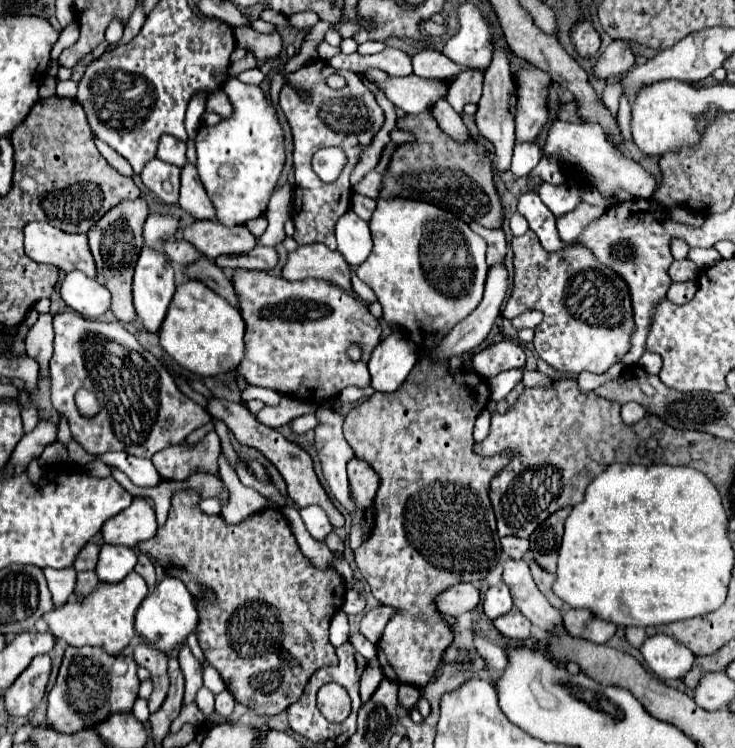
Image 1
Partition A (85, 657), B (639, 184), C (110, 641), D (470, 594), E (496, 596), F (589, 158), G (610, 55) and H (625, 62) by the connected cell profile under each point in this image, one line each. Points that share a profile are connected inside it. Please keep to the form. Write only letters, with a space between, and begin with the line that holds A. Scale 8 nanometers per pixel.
A
B F
C
D
E
G H

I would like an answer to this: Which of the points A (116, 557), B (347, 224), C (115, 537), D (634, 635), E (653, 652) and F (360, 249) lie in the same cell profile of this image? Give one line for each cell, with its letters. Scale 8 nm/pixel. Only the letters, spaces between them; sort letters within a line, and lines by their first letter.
A
B F
C
D
E

